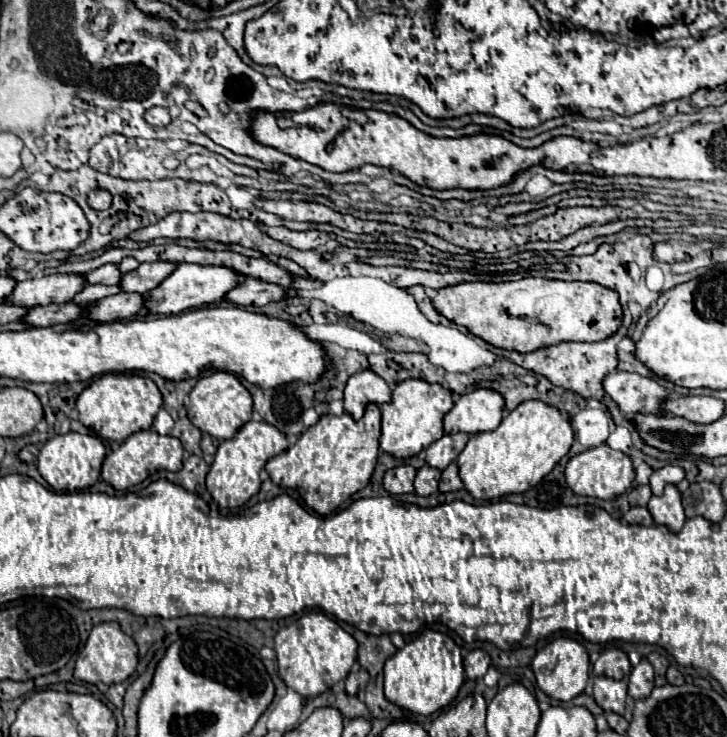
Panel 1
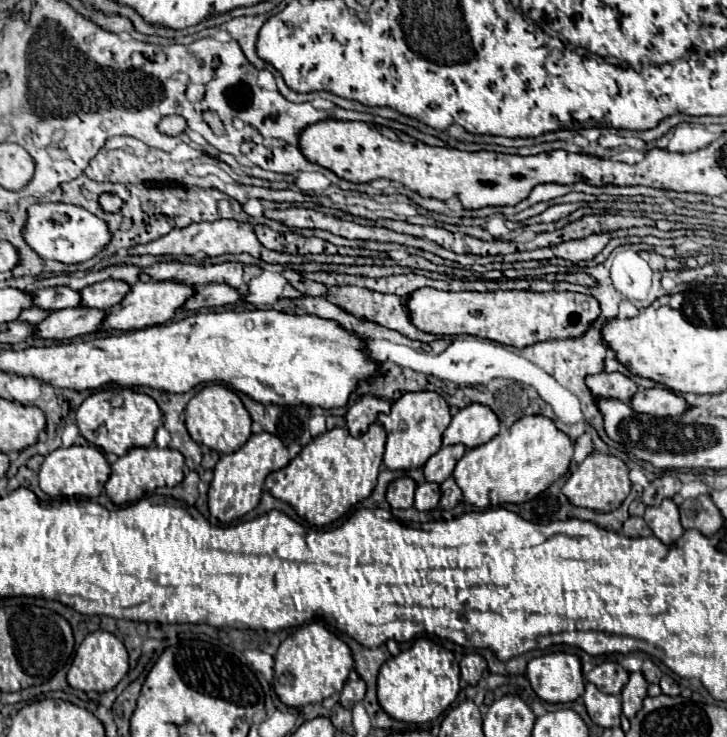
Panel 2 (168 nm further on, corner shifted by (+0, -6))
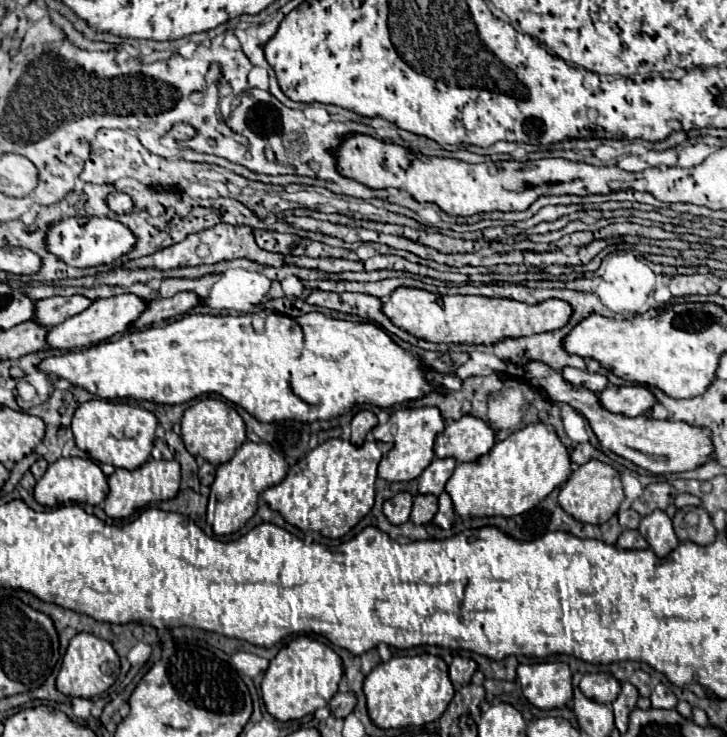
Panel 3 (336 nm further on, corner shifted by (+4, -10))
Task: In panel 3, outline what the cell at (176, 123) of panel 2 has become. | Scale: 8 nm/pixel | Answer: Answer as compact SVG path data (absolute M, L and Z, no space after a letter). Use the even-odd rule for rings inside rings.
M178 123L172 127L170 135L176 139L176 141L186 141L186 139L192 139L196 135L196 129L188 123Z

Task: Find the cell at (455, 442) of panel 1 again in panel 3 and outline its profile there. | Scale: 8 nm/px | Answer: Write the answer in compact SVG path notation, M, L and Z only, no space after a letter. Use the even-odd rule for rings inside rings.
M434 459L424 469L424 473L418 477L418 493L420 495L440 495L454 467L456 467L454 459Z

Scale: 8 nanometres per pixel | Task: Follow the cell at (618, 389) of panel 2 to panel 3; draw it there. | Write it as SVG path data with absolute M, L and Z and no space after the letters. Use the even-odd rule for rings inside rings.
M564 367L562 369L562 377L574 385L582 385L590 391L602 391L606 385L608 385L608 379L598 375L598 373L588 373L588 371L580 371L580 369L574 369L574 367Z

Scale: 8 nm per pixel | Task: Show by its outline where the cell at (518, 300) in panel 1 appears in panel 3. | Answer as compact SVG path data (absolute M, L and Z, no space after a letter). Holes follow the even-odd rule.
M398 287L382 303L382 313L406 333L432 343L482 343L492 345L504 337L524 337L560 329L570 319L570 305L560 299L548 299L538 305L514 299L492 299L476 295L434 295L420 289Z

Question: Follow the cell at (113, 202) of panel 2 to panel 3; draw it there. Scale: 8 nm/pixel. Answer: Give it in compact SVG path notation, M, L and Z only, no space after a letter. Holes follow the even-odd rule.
M110 193L106 201L114 213L130 213L134 207L132 199L126 193Z

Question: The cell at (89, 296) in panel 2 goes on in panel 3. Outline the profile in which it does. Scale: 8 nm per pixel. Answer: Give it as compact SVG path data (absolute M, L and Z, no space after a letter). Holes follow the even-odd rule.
M72 295L72 297L50 297L50 299L40 299L34 305L34 321L42 323L46 327L58 325L66 321L68 317L82 313L92 301L82 297L82 295Z

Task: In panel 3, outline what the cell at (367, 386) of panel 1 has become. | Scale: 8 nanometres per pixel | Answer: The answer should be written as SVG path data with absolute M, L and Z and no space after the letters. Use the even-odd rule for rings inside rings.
M358 411L356 415L354 415L354 419L352 419L352 443L356 445L356 447L362 447L362 443L366 441L366 437L368 437L368 433L376 427L376 423L378 423L378 419L376 419L376 415L372 413L372 411Z

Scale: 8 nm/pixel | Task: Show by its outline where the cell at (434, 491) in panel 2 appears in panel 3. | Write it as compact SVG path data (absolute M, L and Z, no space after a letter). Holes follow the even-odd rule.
M416 495L410 521L414 525L426 525L432 521L436 511L438 511L438 499L434 495Z

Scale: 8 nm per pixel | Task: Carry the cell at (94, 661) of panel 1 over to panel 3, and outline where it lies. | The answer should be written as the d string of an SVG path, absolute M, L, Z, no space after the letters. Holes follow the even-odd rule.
M78 633L74 639L70 639L68 649L62 657L62 667L56 677L56 687L60 693L70 697L94 697L104 693L118 677L120 673L120 659L112 645L106 639L100 639L92 633Z

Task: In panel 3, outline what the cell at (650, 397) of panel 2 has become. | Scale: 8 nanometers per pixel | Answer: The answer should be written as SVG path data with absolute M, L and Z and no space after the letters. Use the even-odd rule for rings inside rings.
M608 385L606 391L598 393L598 399L604 409L612 413L622 413L626 417L638 417L656 403L654 395L640 385L628 385L628 387Z

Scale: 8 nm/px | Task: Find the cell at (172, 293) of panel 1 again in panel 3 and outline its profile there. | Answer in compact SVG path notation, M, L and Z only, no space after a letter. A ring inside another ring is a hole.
M124 293L118 297L110 297L110 299L96 299L90 303L90 307L86 307L86 311L66 319L66 323L60 323L58 327L50 327L46 333L46 347L48 349L76 349L76 347L90 347L96 345L116 333L124 333L130 329L130 323L134 319L138 319L138 315L146 309L146 301L138 299L132 293Z

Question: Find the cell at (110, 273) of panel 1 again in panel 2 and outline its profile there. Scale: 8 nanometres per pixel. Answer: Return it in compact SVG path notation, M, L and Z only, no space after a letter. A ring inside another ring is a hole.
M48 287L48 289L34 289L34 305L42 309L66 309L66 307L78 307L82 303L80 291L74 291L70 287Z

